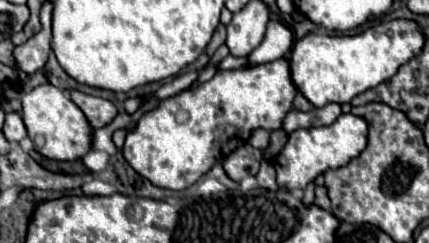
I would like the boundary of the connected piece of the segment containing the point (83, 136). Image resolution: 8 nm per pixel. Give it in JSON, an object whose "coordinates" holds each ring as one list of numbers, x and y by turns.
{"coordinates":[[50,83,22,95,22,119,35,149,48,159,78,161,92,149,94,127,68,93]]}

